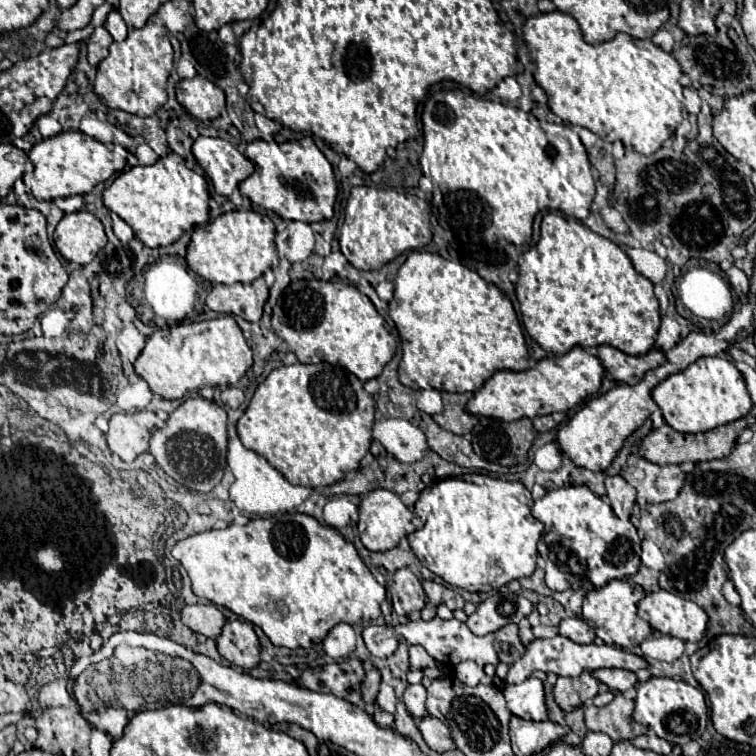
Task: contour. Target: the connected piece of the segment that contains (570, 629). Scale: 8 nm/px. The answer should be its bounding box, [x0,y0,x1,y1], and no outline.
[559,617,595,643]

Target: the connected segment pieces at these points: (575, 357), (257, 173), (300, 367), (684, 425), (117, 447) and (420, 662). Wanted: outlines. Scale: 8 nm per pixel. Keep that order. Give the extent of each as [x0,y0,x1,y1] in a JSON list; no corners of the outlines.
[[465,347,603,423],[239,135,337,223],[237,363,375,489],[653,357,753,433],[105,411,165,463],[409,647,433,669]]

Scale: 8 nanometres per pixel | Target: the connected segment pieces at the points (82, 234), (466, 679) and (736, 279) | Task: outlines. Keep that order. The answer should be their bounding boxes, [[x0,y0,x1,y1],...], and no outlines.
[[53,211,107,265],[455,661,493,687],[727,267,749,297]]

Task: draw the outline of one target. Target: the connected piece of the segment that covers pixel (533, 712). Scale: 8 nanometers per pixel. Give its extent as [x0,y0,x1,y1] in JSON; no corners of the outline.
[503,677,547,721]

